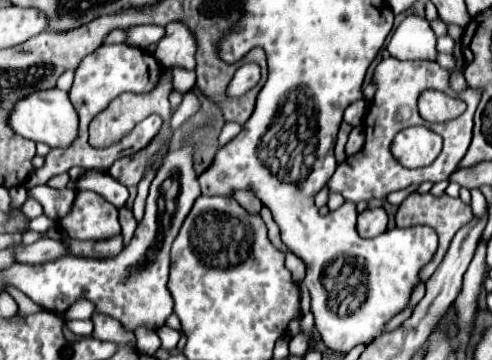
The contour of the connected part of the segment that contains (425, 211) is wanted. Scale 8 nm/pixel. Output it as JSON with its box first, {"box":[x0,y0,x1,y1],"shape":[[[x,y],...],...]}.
{"box":[396,193,472,283],"shape":[[[412,193],[412,195],[408,195],[406,201],[398,207],[398,211],[396,211],[396,225],[398,225],[398,227],[428,225],[428,227],[432,227],[432,229],[438,233],[438,249],[436,249],[434,257],[430,259],[430,263],[426,263],[426,265],[420,269],[420,273],[418,273],[418,279],[420,279],[422,283],[426,283],[426,281],[432,277],[432,273],[434,273],[436,267],[440,265],[440,261],[442,261],[442,257],[444,257],[444,253],[446,253],[452,237],[456,235],[456,231],[458,231],[462,225],[466,225],[466,221],[470,221],[470,217],[472,217],[470,207],[464,205],[460,199],[452,199],[452,197],[448,197],[448,195],[434,197],[432,193],[424,193],[424,195],[422,195],[422,193]]]}

